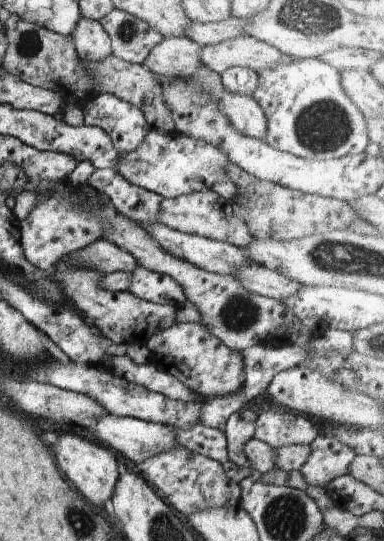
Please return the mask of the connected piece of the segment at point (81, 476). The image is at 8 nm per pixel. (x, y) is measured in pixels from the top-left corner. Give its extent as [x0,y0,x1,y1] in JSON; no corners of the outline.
[55,431,120,507]

